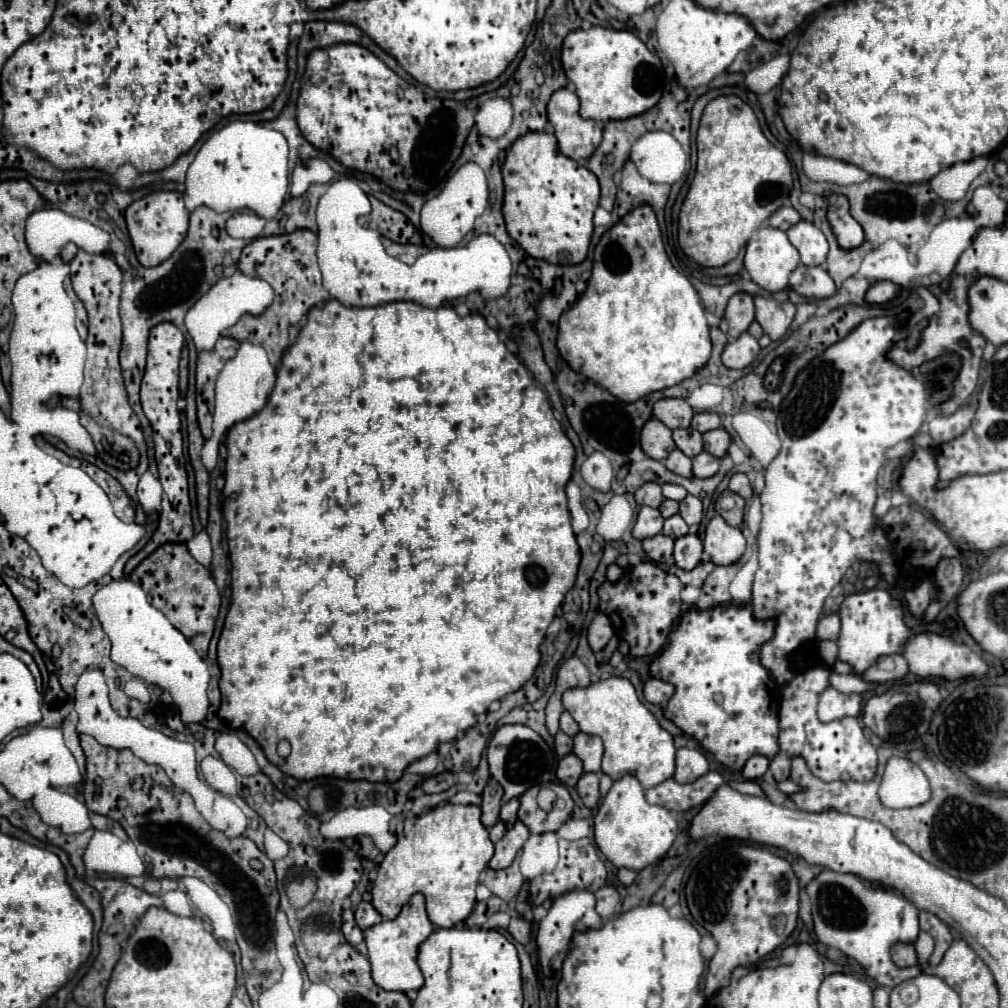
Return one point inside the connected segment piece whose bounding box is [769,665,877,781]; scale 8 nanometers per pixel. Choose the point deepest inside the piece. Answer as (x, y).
(838, 750)

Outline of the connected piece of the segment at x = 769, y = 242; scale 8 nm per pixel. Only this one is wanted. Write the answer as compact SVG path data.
M761 227L745 247L743 265L759 287L775 293L787 287L789 273L799 265L799 253L781 229Z

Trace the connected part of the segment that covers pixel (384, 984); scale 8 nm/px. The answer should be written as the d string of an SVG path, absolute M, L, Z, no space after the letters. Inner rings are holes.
M421 893L413 895L395 919L383 919L381 923L365 931L367 957L371 963L373 981L385 991L409 991L423 985L423 975L417 967L417 947L433 933L433 923L425 913L425 897Z

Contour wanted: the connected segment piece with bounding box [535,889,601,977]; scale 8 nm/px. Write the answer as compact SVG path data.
M575 889L575 891L563 893L561 897L557 897L553 901L549 913L539 923L539 931L537 931L537 939L535 939L537 941L537 955L539 955L541 973L545 977L557 975L557 971L561 971L563 959L569 955L573 933L599 929L599 927L601 927L601 917L595 913L595 897L593 897L591 891Z

